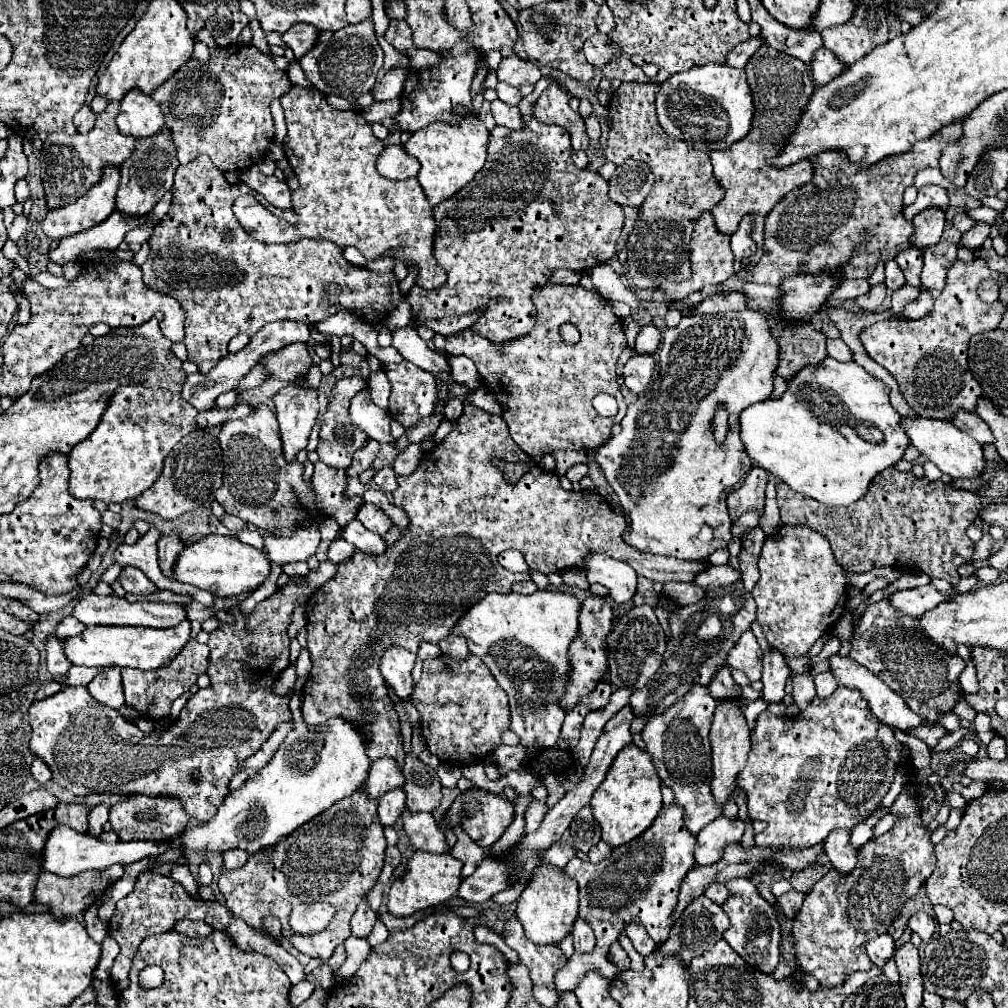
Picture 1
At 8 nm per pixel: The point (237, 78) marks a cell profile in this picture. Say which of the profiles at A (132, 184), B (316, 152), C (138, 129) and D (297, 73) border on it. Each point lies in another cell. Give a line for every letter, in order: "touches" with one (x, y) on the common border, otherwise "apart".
A: touches (173, 144)
B: touches (286, 92)
C: touches (160, 108)
D: touches (288, 77)

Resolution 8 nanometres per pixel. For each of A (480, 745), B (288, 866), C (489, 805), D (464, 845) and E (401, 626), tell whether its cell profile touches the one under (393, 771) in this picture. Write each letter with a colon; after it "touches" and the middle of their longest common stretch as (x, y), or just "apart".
A: apart
B: touches (369, 794)
C: apart
D: apart
E: touches (389, 756)

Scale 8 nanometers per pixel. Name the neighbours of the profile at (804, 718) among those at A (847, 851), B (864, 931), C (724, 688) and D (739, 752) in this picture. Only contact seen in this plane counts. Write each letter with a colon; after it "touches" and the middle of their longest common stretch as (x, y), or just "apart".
A: touches (836, 828)
B: touches (900, 756)
C: apart
D: touches (746, 758)

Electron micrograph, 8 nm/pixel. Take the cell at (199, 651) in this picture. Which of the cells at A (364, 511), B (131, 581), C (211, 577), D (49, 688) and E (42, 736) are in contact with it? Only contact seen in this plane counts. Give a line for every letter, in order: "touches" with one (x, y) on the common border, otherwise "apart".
A: apart
B: apart
C: apart
D: apart
E: touches (209, 657)

